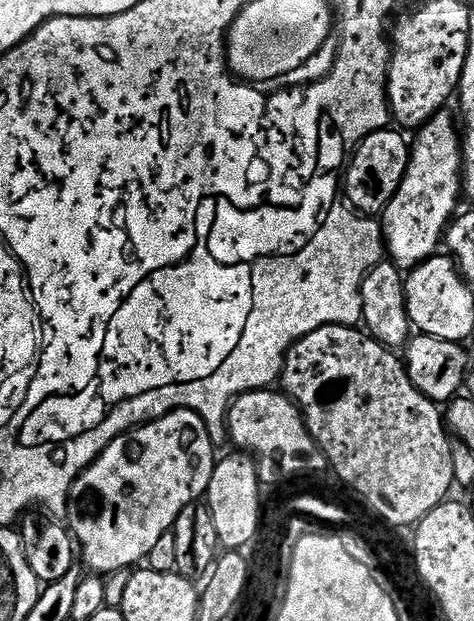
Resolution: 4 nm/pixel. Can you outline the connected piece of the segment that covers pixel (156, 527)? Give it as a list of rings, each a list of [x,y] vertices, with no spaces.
[[[186,410],[171,411],[110,441],[104,452],[76,478],[68,495],[67,526],[78,544],[83,566],[89,572],[108,577],[111,571],[127,572],[143,564],[162,535],[173,530],[182,509],[207,496],[210,477],[218,462],[215,450],[204,419]]]

